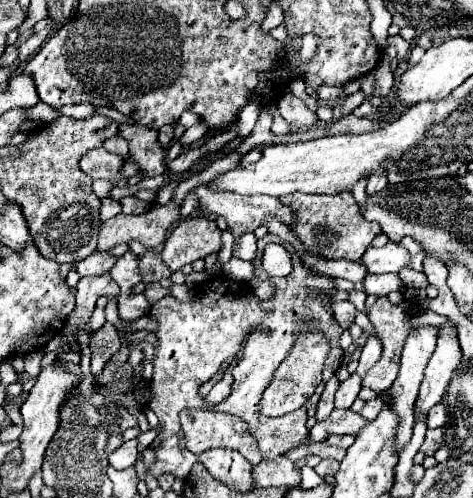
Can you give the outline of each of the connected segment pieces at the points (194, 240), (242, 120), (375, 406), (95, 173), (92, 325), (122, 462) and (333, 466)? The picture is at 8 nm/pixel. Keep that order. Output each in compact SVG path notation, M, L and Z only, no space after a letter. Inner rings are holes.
M209 218L181 220L179 226L167 238L161 258L171 272L181 270L199 258L205 258L221 248L221 230Z
M249 102L241 112L239 112L239 120L235 124L235 132L237 132L237 138L247 138L257 122L261 114L261 106L257 102Z
M377 396L377 398L369 400L369 402L363 406L363 410L361 410L359 414L361 414L361 416L365 416L365 420L373 420L373 418L379 414L381 406L383 406L383 400Z
M105 148L89 150L81 158L81 170L85 174L89 174L93 180L95 178L107 180L113 186L125 186L127 184L127 178L121 176L121 168L123 168L123 158L119 158L117 154L111 154Z
M101 296L97 299L95 304L95 309L91 315L91 322L88 324L90 331L95 332L102 328L106 323L105 308L108 303L108 298L106 296Z
M127 440L123 442L121 448L117 448L111 456L109 456L109 464L115 468L115 470L123 470L123 468L129 468L137 462L137 456L139 456L139 442L137 440Z
M331 458L321 460L321 464L315 468L315 472L317 472L321 478L325 478L325 476L335 476L335 474L339 472L339 462L337 462L337 460L331 460Z

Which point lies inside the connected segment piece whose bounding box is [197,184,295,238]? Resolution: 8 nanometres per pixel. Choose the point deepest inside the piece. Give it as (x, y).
(244, 215)

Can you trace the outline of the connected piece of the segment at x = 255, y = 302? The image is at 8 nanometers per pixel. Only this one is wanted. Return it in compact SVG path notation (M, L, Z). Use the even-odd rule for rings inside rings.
M267 234L265 238L257 240L257 256L253 264L255 264L253 276L271 282L275 288L269 300L259 300L251 292L251 288L247 288L247 284L235 282L227 276L219 276L213 278L213 282L201 284L197 290L203 290L203 294L195 292L187 302L181 302L173 296L165 296L151 306L149 316L153 316L159 322L159 330L155 332L159 348L153 364L153 380L149 382L153 396L147 406L157 414L161 424L161 432L157 436L157 440L161 440L161 448L155 450L157 462L153 464L151 470L153 476L157 478L161 474L171 472L177 478L185 478L191 466L197 462L197 456L189 452L185 446L185 436L179 424L179 412L183 408L207 408L205 398L199 396L199 386L211 380L221 368L225 368L227 362L231 362L231 374L233 374L231 396L227 396L225 402L217 404L215 410L229 412L245 420L264 459L272 460L284 455L289 448L301 446L309 436L309 428L305 426L307 410L311 406L317 406L327 380L335 374L343 356L343 350L339 346L339 336L343 328L335 322L331 310L333 302L331 292L335 292L337 286L333 278L317 276L313 270L305 268L295 248L289 242L277 238L275 234ZM267 242L283 244L285 250L295 258L295 268L289 276L273 278L265 274L260 258ZM317 330L331 342L331 352L325 360L323 380L317 386L315 394L303 404L302 408L293 410L291 414L283 414L279 418L267 418L259 414L259 400L267 384L271 382L277 366L285 360L285 356L293 348L295 338L299 334Z

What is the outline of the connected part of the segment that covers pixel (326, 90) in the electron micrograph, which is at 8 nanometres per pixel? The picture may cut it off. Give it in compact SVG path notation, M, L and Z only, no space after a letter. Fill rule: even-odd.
M322 85L317 89L317 94L322 100L336 100L343 95L343 87Z

